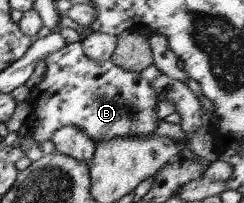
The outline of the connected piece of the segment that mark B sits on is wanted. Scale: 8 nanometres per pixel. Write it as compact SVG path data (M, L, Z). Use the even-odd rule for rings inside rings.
M79 42L70 43L44 59L44 75L34 86L31 97L36 117L30 131L36 144L50 141L52 133L64 125L78 127L94 144L117 136L145 137L154 133L158 102L149 82L137 72L118 68L111 60L103 63L90 60L81 48Z

